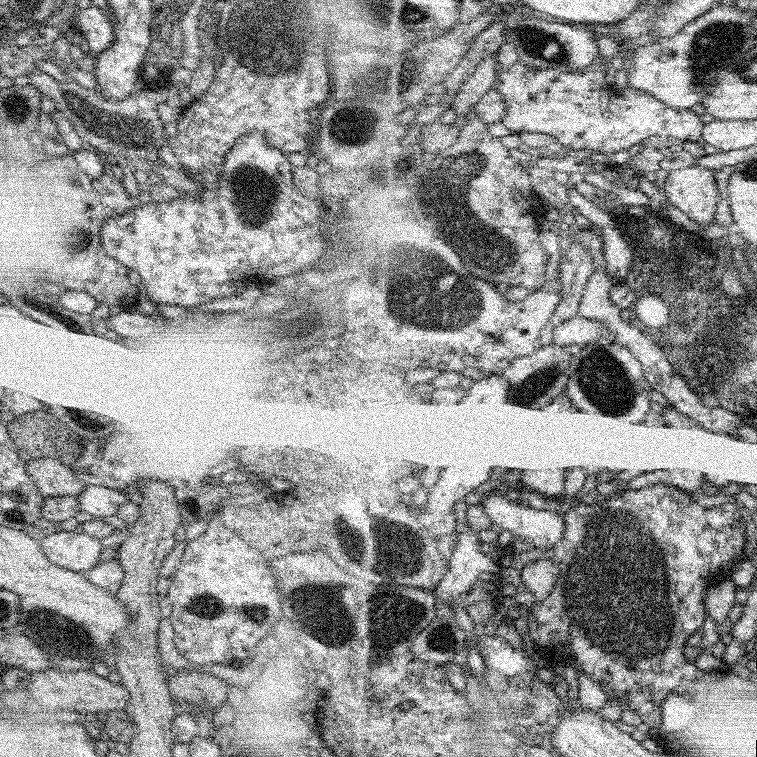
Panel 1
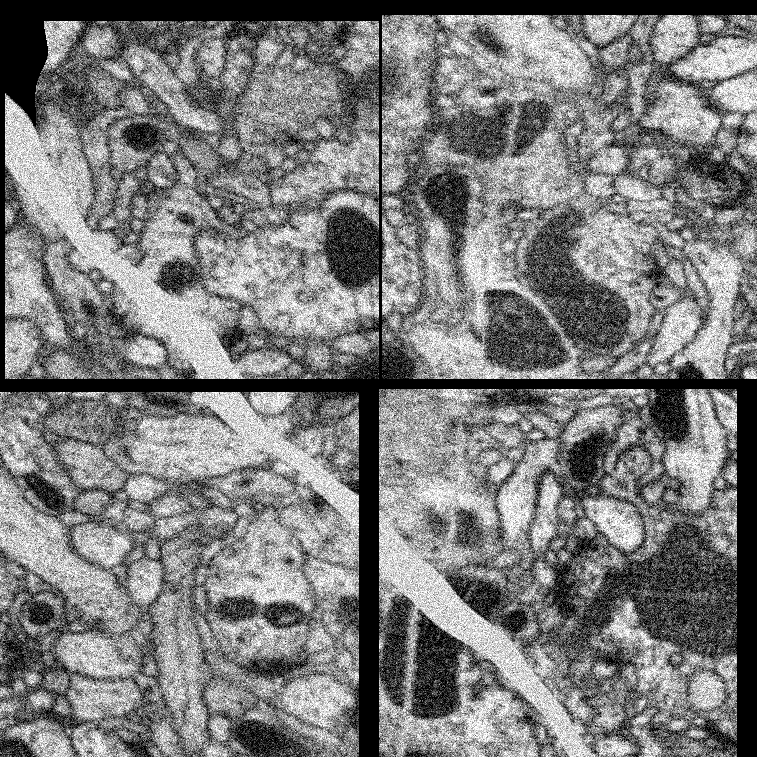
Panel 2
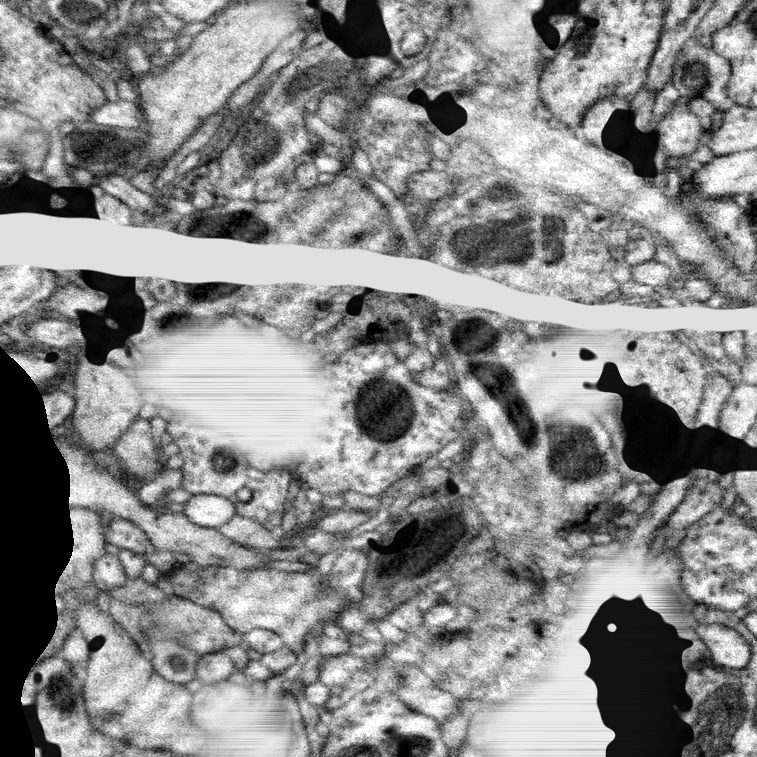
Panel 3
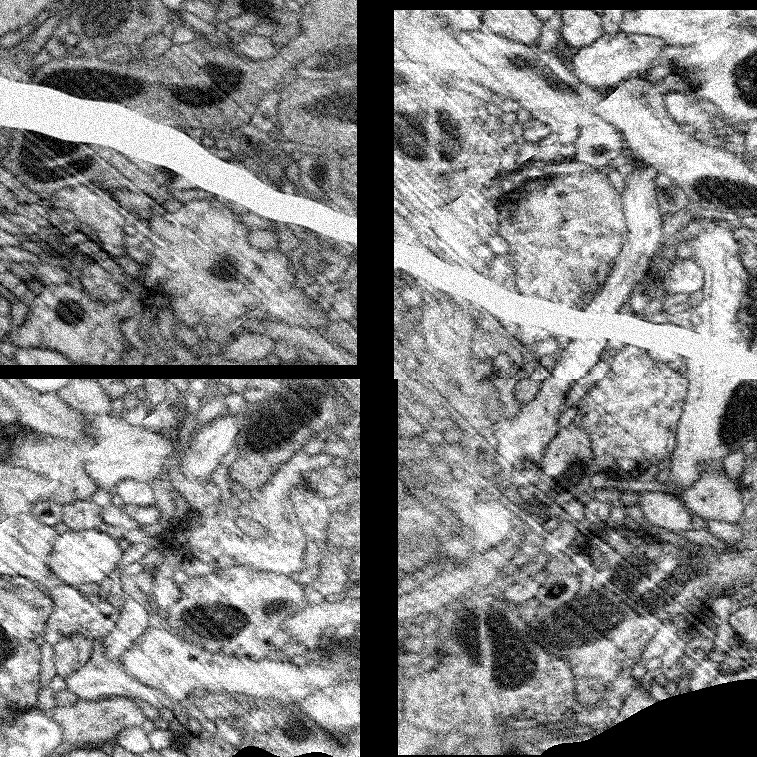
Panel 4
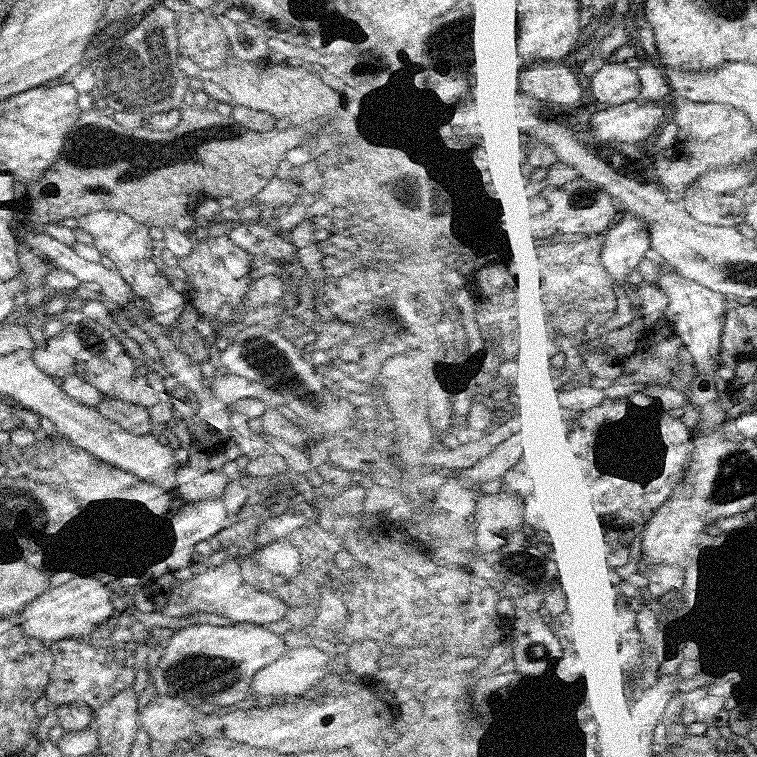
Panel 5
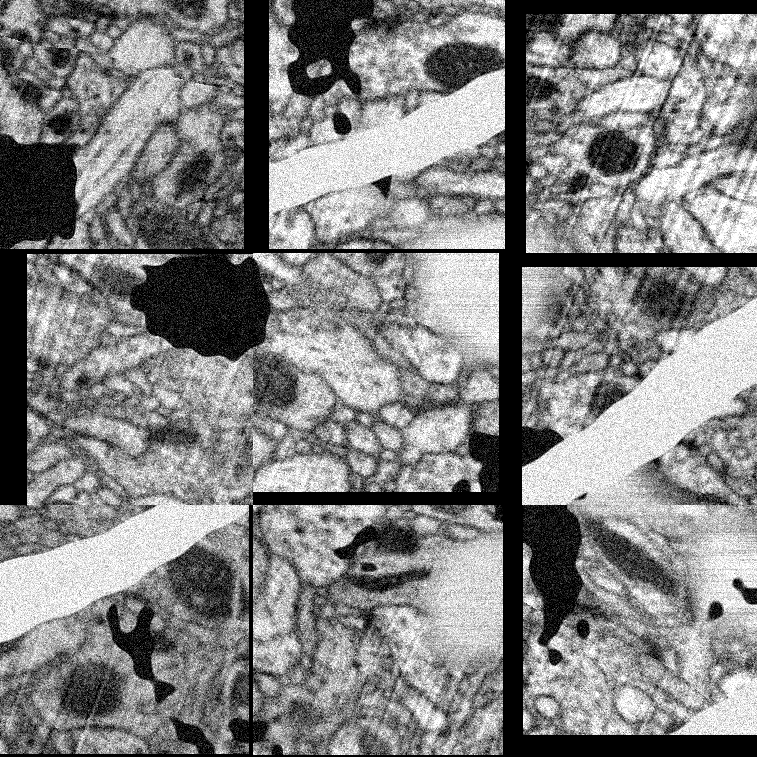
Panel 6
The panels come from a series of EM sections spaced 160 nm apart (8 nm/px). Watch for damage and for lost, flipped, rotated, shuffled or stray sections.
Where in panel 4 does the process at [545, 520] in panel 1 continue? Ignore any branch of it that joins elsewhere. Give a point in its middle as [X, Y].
[663, 510]

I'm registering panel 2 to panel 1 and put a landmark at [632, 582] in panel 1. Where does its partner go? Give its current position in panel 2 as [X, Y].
[706, 577]

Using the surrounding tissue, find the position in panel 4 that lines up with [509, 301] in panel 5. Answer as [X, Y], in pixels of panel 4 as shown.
[547, 234]

